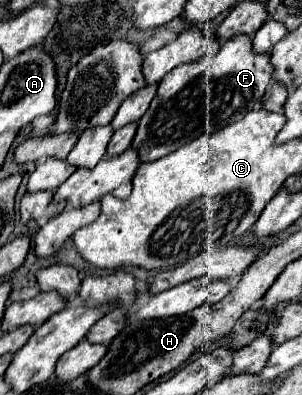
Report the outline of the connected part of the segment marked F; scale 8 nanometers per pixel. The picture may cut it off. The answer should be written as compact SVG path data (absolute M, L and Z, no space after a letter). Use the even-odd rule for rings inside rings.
M249 34L229 38L215 56L203 56L197 62L181 64L159 82L159 92L139 120L131 148L139 152L143 162L159 160L175 148L195 140L195 136L203 136L203 132L215 132L235 120L241 120L249 110L261 106L271 74L271 56L257 54L251 46Z

